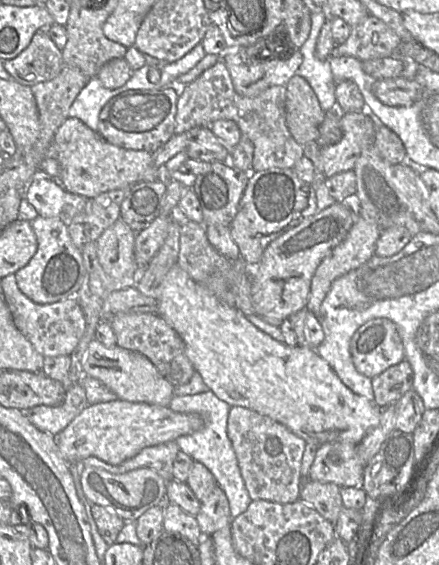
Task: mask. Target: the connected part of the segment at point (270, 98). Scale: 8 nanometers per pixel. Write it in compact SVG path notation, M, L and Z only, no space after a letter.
M219 59L198 78L182 88L177 101L174 134L182 134L192 128L209 127L220 119L232 120L238 125L241 135L253 144L251 171L261 172L271 168L293 169L296 162L304 157L304 147L298 144L289 132L286 124L285 100L286 87L281 85L269 87L255 97L238 94L233 86L230 72L224 61Z

